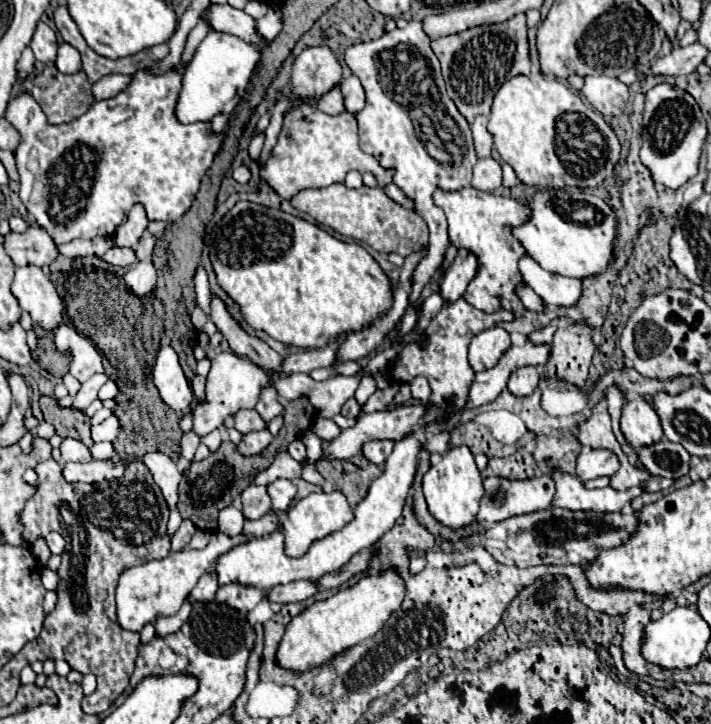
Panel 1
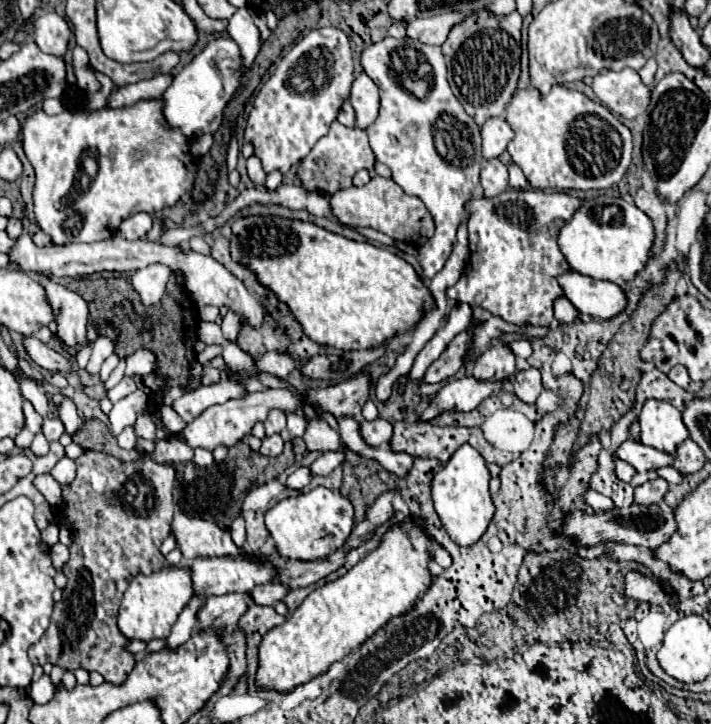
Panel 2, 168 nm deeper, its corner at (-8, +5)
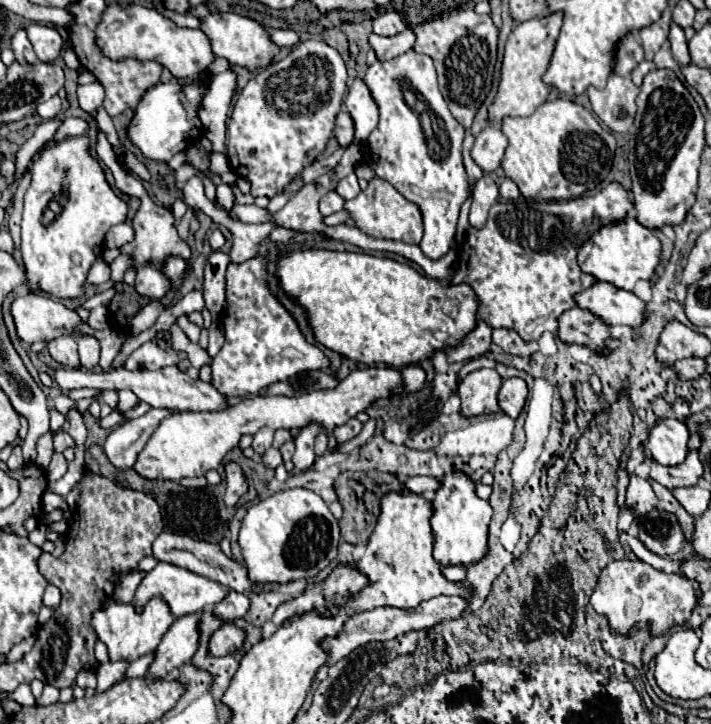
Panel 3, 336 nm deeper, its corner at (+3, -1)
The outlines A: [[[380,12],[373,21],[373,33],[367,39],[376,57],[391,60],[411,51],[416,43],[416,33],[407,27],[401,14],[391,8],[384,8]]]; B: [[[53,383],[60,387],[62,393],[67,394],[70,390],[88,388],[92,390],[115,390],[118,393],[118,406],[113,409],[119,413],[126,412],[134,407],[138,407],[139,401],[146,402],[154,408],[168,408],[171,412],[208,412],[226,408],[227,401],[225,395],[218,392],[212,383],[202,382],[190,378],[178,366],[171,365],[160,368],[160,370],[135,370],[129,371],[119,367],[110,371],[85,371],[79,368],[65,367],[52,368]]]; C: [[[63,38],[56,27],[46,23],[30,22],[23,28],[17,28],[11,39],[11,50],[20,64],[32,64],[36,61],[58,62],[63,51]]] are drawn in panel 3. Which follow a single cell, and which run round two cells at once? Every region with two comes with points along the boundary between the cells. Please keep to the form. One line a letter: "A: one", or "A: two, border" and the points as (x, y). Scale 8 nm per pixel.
A: two, border (407, 29), (387, 36), (373, 33)
B: two, border (117, 392), (120, 389), (128, 389), (137, 397), (138, 401)
C: two, border (25, 27), (26, 37), (38, 60)

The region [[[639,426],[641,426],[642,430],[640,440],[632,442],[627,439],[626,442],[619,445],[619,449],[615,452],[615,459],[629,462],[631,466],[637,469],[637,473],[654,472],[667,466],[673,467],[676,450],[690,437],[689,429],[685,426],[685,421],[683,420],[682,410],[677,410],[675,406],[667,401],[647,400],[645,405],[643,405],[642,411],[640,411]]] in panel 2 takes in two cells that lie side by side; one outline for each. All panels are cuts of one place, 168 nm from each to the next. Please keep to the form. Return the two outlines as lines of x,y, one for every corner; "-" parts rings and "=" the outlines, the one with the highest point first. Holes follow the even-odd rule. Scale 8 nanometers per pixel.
647,400
640,411
639,426
642,430
640,443
667,454
675,455
690,437
682,410
667,401
=
629,439
619,445
615,459
629,462
637,473
654,472
667,466
673,467
674,464
674,455
644,445
639,440
632,442

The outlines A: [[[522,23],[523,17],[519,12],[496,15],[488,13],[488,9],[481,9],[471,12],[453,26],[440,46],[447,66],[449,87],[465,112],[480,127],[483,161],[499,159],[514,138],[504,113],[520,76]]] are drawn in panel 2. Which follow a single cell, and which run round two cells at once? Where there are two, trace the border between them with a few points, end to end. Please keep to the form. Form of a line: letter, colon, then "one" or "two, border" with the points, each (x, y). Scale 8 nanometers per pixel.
A: two, border (503, 117), (491, 117), (482, 127)

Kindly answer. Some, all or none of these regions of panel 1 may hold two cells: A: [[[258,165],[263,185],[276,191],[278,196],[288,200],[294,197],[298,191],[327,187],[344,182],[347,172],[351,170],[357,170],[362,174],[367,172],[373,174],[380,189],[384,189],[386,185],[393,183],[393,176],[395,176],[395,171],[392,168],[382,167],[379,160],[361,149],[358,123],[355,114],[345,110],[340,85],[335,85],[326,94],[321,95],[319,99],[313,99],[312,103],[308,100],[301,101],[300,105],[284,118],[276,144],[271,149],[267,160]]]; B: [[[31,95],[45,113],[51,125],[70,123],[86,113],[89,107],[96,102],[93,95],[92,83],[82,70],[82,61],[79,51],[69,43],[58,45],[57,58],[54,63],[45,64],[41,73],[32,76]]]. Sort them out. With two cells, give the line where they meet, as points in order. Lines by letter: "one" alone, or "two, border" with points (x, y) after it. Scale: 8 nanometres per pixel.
A: two, border (312, 102), (315, 107), (329, 114), (336, 114), (344, 110)
B: two, border (53, 64), (63, 73), (81, 70)

